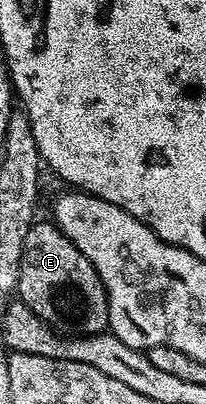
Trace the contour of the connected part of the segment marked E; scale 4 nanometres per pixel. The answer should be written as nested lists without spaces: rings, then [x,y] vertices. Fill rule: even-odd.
[[[46,221],[35,223],[24,239],[17,296],[40,320],[63,335],[91,337],[107,332],[110,308],[106,288],[96,267],[74,246],[72,239],[64,235],[64,231]]]

